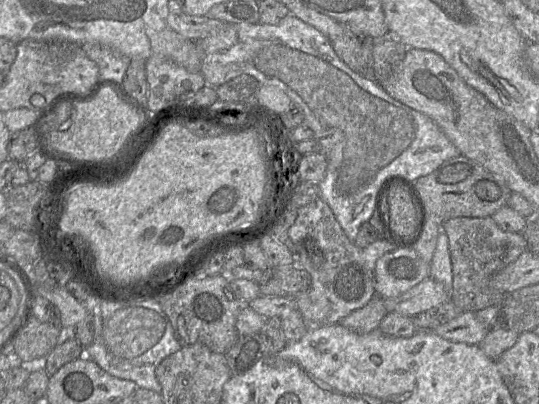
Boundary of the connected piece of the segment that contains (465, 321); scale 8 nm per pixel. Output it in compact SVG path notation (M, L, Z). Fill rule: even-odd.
M463 312L433 330L417 329L417 331L432 331L451 342L478 345L490 329L477 318L475 313Z

